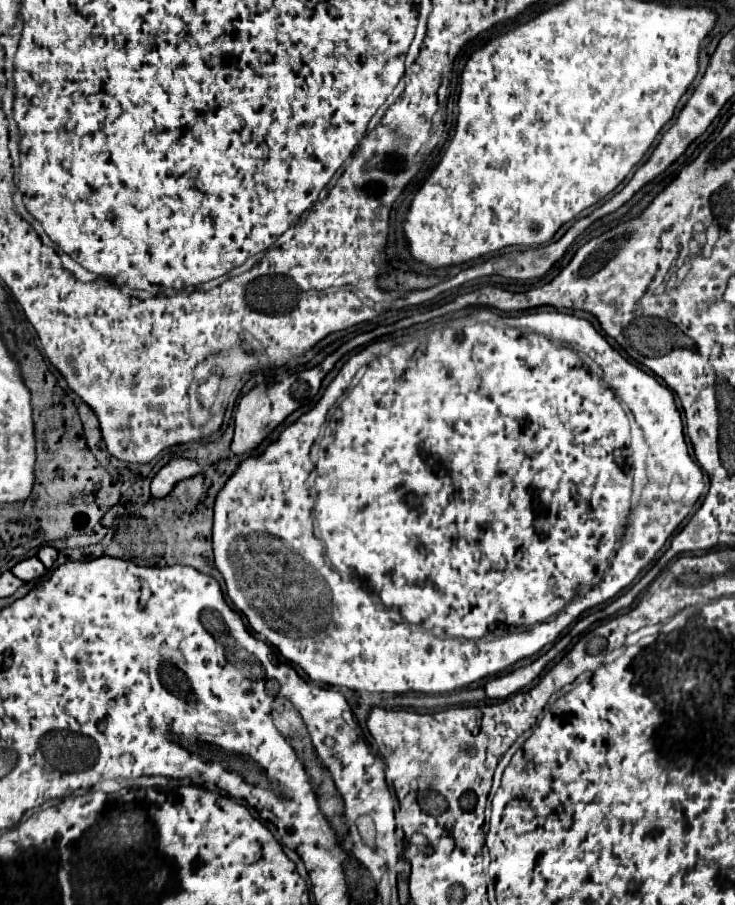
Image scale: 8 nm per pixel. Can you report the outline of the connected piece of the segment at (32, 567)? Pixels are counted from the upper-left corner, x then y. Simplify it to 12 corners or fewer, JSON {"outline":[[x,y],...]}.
{"outline":[[38,557],[20,561],[12,569],[18,579],[34,581],[46,575]]}

